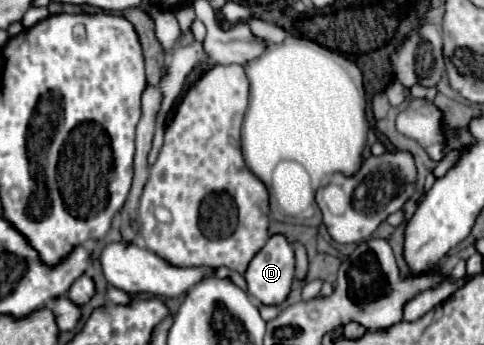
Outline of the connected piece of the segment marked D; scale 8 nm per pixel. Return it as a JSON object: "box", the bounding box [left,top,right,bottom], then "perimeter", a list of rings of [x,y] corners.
{"box":[244,236,294,304],"perimeter":[[[270,236],[254,254],[244,278],[252,298],[262,304],[282,304],[294,278],[294,248],[286,236]]]}

